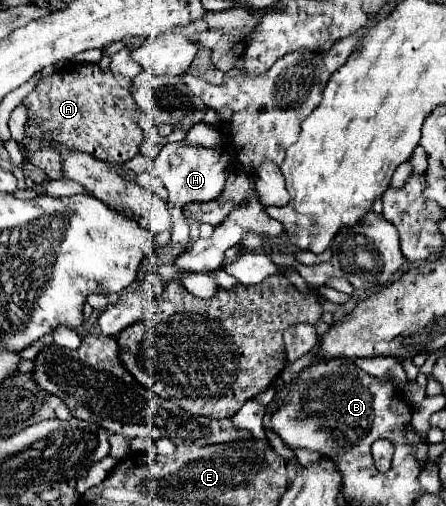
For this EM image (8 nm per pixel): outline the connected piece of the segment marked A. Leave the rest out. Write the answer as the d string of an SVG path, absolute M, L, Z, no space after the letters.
M68 64L56 74L42 78L24 104L28 106L28 120L42 120L40 128L26 128L26 134L30 138L42 138L44 144L36 154L26 154L26 158L44 170L52 180L62 178L62 168L60 154L48 146L48 136L112 164L122 164L134 158L140 152L144 130L134 120L138 106L130 96L130 84L130 78L102 72L98 64Z

